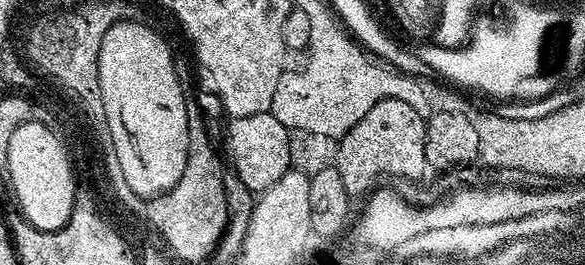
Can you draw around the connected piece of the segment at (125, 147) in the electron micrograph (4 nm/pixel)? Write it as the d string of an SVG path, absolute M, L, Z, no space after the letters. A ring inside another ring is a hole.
M123 18L114 24L100 48L98 63L99 94L103 96L104 114L107 115L108 130L115 143L116 167L122 171L126 184L138 196L151 198L171 192L186 169L190 150L190 131L186 104L186 92L174 65L174 56L166 45L166 40L158 32L153 32L146 24L137 24L134 18Z

